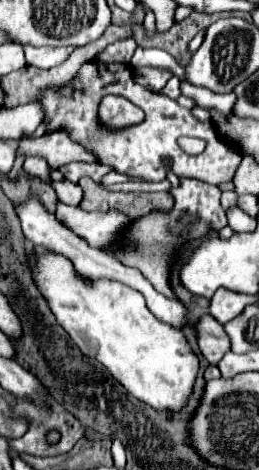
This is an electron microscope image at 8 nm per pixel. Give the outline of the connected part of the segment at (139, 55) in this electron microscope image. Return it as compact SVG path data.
M138 47L138 49L134 51L134 57L132 57L130 65L132 65L134 69L138 69L138 67L170 69L172 75L178 77L180 81L186 79L186 69L180 67L180 65L170 57L170 53L160 51L160 49L144 49L144 47Z

